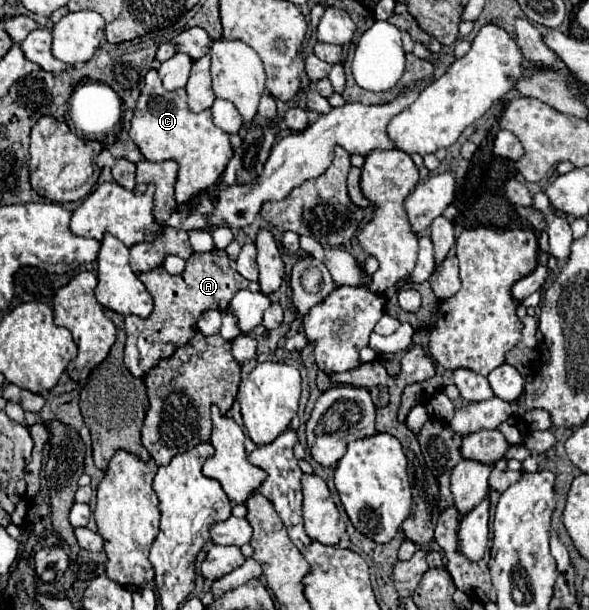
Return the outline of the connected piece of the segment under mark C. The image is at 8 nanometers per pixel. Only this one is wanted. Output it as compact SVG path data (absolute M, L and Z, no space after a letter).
M155 69L145 75L145 85L137 99L129 137L135 141L147 161L163 163L165 159L173 159L179 165L179 175L175 183L177 205L191 201L197 193L215 185L219 175L225 171L229 159L233 157L229 135L211 121L211 111L207 109L197 115L191 113L187 107L185 89L165 91Z

